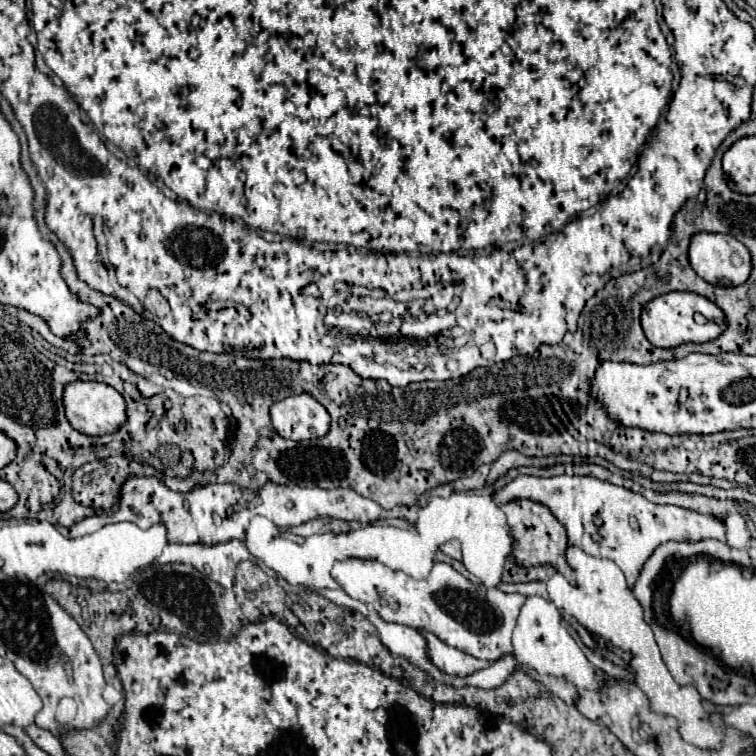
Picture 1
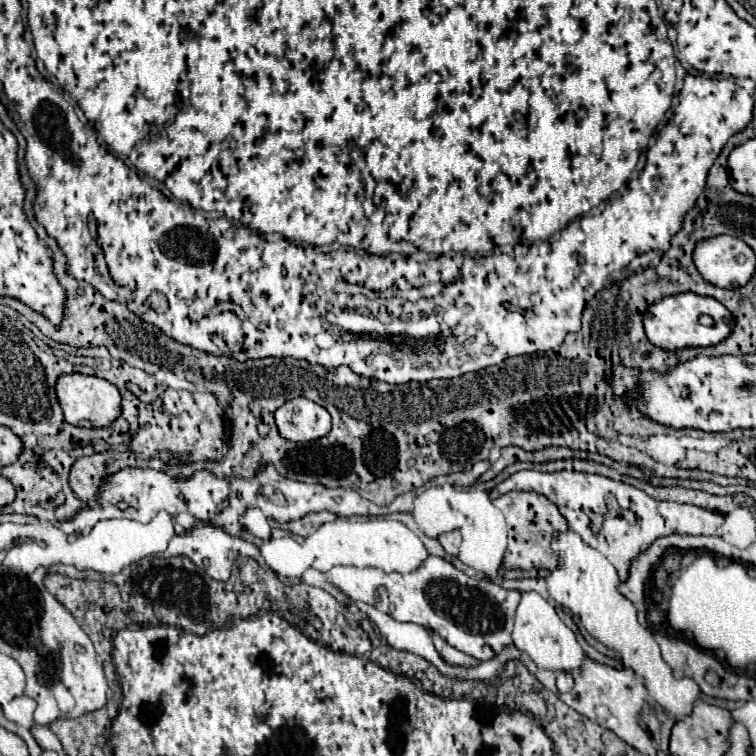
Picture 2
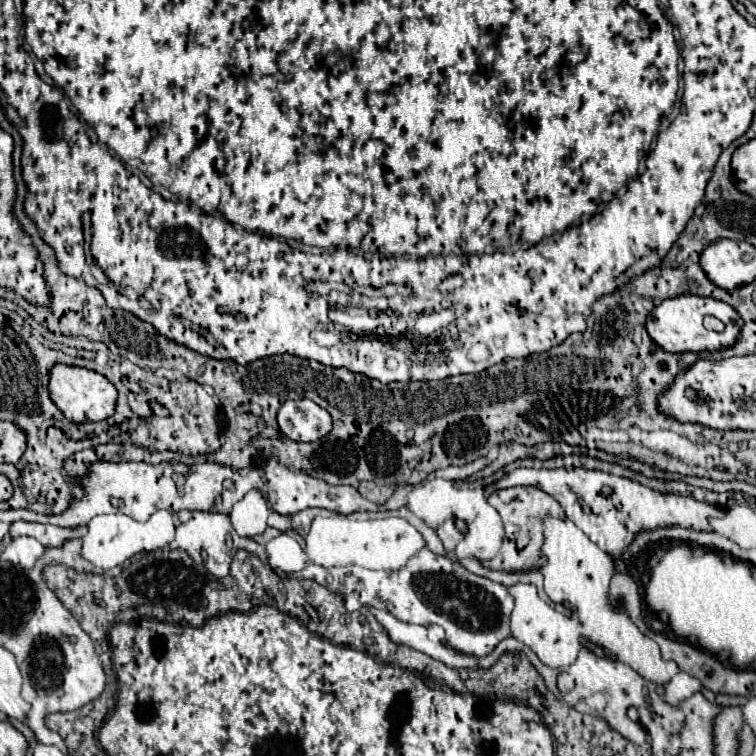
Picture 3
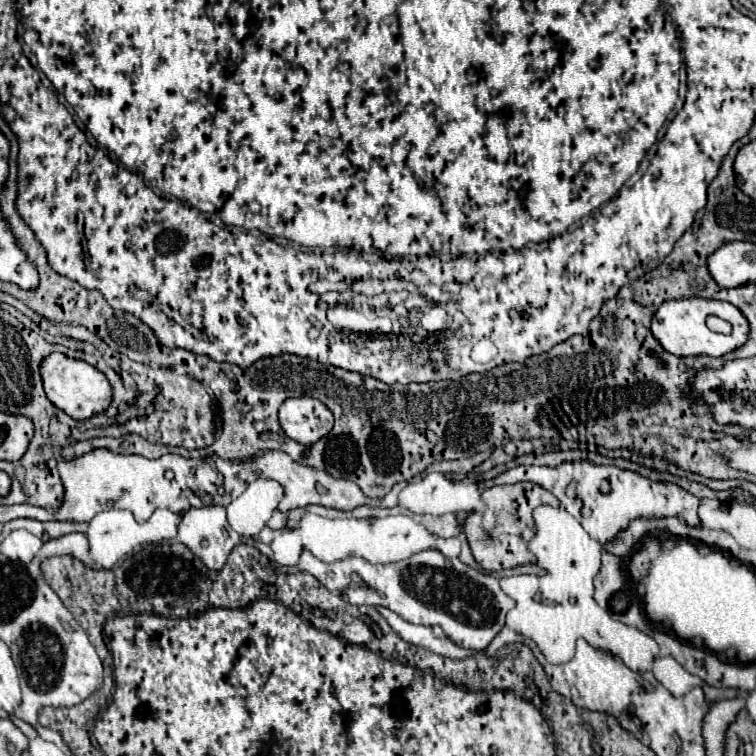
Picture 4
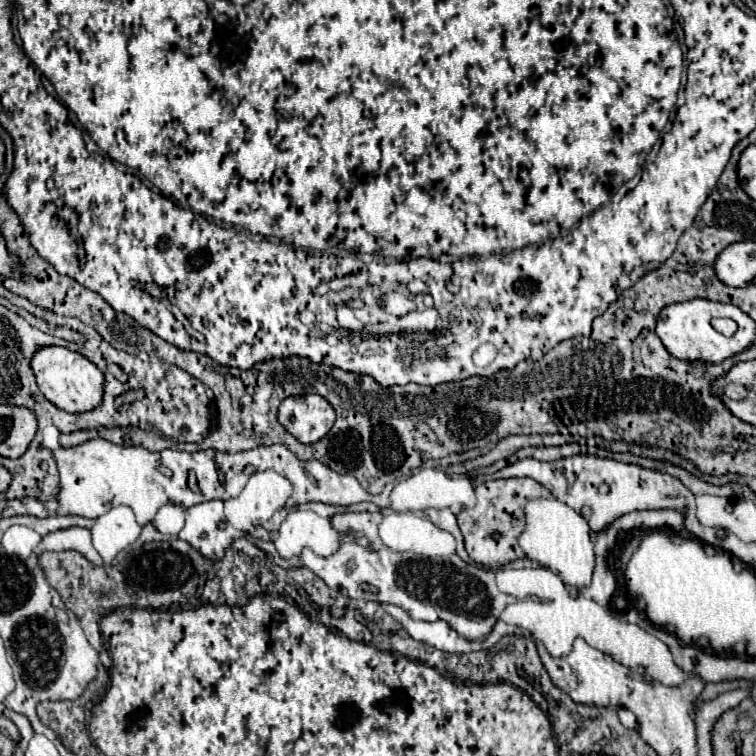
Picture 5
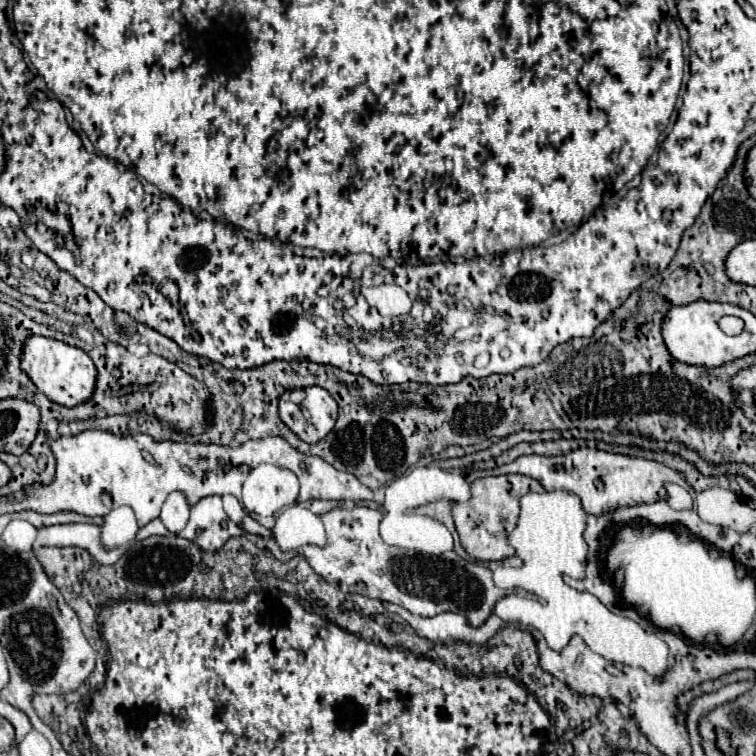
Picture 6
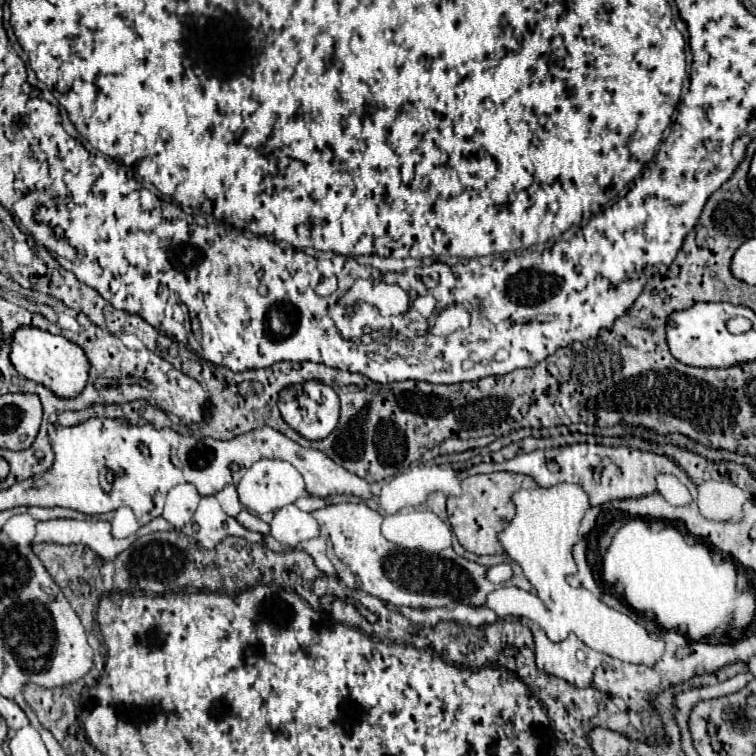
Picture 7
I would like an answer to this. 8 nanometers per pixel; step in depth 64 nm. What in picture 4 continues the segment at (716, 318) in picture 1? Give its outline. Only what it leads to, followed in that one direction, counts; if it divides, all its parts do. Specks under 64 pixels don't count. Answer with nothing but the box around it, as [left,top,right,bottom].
[652,298,750,358]

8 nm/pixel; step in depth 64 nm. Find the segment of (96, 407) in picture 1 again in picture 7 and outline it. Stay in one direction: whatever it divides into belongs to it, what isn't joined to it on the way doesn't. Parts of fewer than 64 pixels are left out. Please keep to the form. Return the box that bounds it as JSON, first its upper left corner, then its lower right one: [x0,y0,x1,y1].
[10,326,88,398]

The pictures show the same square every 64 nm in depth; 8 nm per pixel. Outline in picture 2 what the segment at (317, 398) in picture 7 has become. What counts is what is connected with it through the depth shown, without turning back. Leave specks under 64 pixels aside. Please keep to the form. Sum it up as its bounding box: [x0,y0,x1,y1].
[276,398,330,442]

